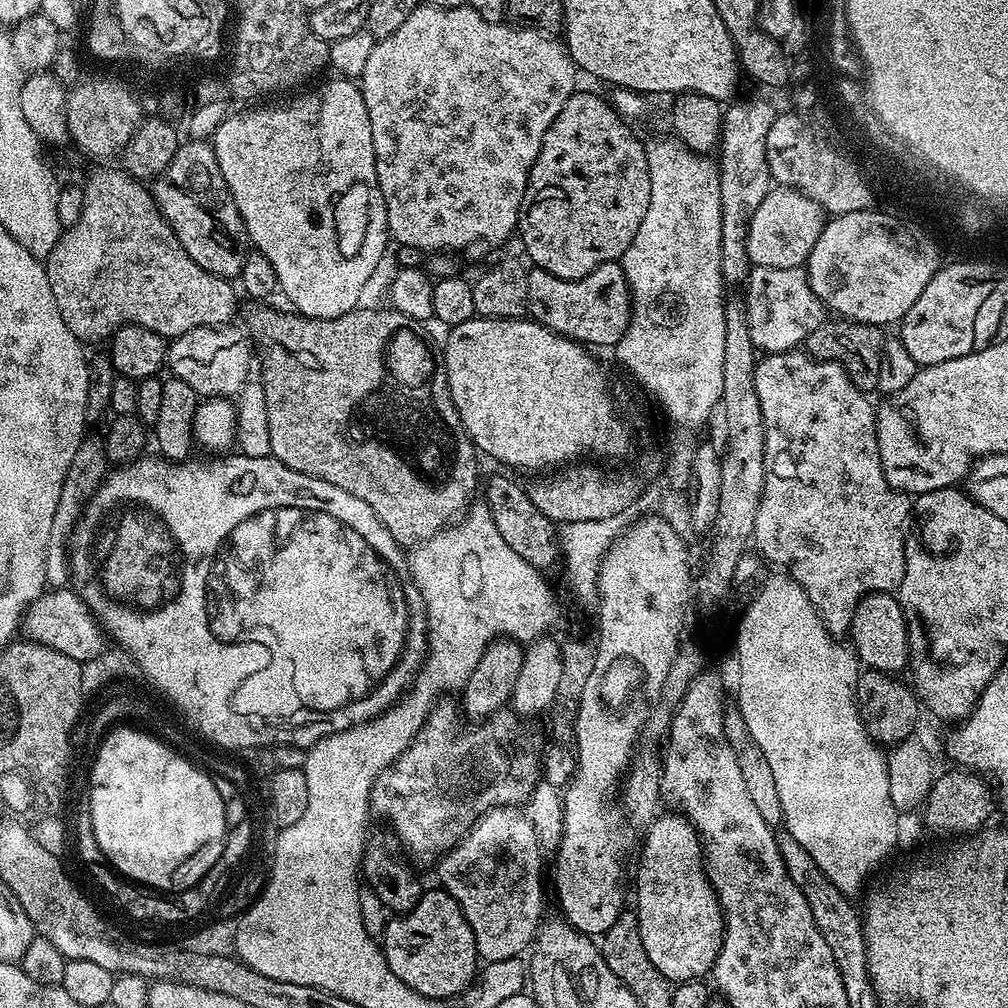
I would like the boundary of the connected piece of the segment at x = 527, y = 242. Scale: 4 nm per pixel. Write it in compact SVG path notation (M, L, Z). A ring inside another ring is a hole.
M573 92L572 97L562 106L558 118L546 130L546 138L542 138L542 146L538 158L532 167L532 173L528 179L528 189L524 195L524 207L520 214L518 225L518 237L524 243L528 256L535 267L546 270L558 278L577 280L586 274L590 274L598 266L619 261L624 252L634 242L634 234L638 234L638 226L642 226L642 218L646 218L646 206L650 206L650 170L646 166L646 154L644 144L634 133L628 129L629 121L621 116L603 95L594 92Z

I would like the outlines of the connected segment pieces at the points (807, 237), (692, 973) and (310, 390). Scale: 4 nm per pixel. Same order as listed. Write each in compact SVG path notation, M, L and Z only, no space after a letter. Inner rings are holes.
M773 186L762 198L762 206L754 210L748 231L748 256L758 268L799 268L807 261L810 250L814 250L825 223L825 210L799 189Z
M657 815L647 829L649 832L644 840L644 853L640 856L640 869L636 872L634 911L642 934L642 946L646 946L650 962L654 962L654 966L658 966L668 980L679 982L707 977L716 965L720 948L724 945L724 909L708 878L700 833L687 816L675 815Z
M256 302L251 306L253 308L248 312L246 332L258 353L258 368L261 368L258 380L264 385L264 393L266 394L266 418L270 422L272 456L292 470L298 470L300 474L306 474L310 478L318 478L322 482L330 482L330 486L338 486L338 490L346 490L346 494L354 494L354 498L362 498L364 508L367 511L372 511L369 513L375 519L380 520L382 526L386 526L386 530L390 530L394 542L398 542L401 548L405 550L415 549L418 542L435 536L453 519L451 516L460 507L463 509L473 499L471 496L472 491L476 488L476 456L478 457L478 452L471 440L455 436L454 430L448 428L446 422L408 422L408 412L424 412L430 408L438 407L437 389L434 390L428 385L432 380L432 375L435 372L437 375L438 372L437 353L435 356L428 349L427 342L420 336L400 336L400 332L412 328L414 322L410 318L406 318L406 314L397 312L388 306L385 308L357 306L352 311L329 320L301 316L295 310L279 312L276 308L268 308L272 306L264 302ZM380 450L388 452L394 460L390 460L390 458L384 460L380 456Z

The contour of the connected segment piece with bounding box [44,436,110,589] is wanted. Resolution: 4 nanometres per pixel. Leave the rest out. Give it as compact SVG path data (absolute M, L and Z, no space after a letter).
M85 437L74 454L73 461L62 482L57 509L54 512L53 525L50 526L50 542L47 546L45 583L53 589L65 587L68 584L67 538L72 528L79 525L80 516L90 497L100 488L101 481L107 476L110 468L108 455L105 454L104 441L99 437Z

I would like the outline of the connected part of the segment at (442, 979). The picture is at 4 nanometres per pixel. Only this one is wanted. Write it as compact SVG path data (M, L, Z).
M443 887L425 891L414 910L389 919L382 937L382 951L390 970L418 994L435 1000L459 997L478 976L476 939L458 906Z

